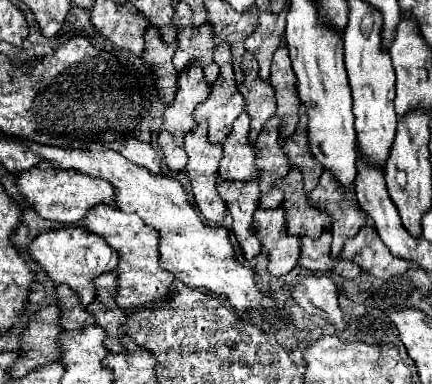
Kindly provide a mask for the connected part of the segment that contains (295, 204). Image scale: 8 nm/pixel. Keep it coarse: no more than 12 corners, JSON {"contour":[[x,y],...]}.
{"contour":[[290,170],[284,190],[288,234],[318,238],[330,216],[306,202],[302,174]]}

